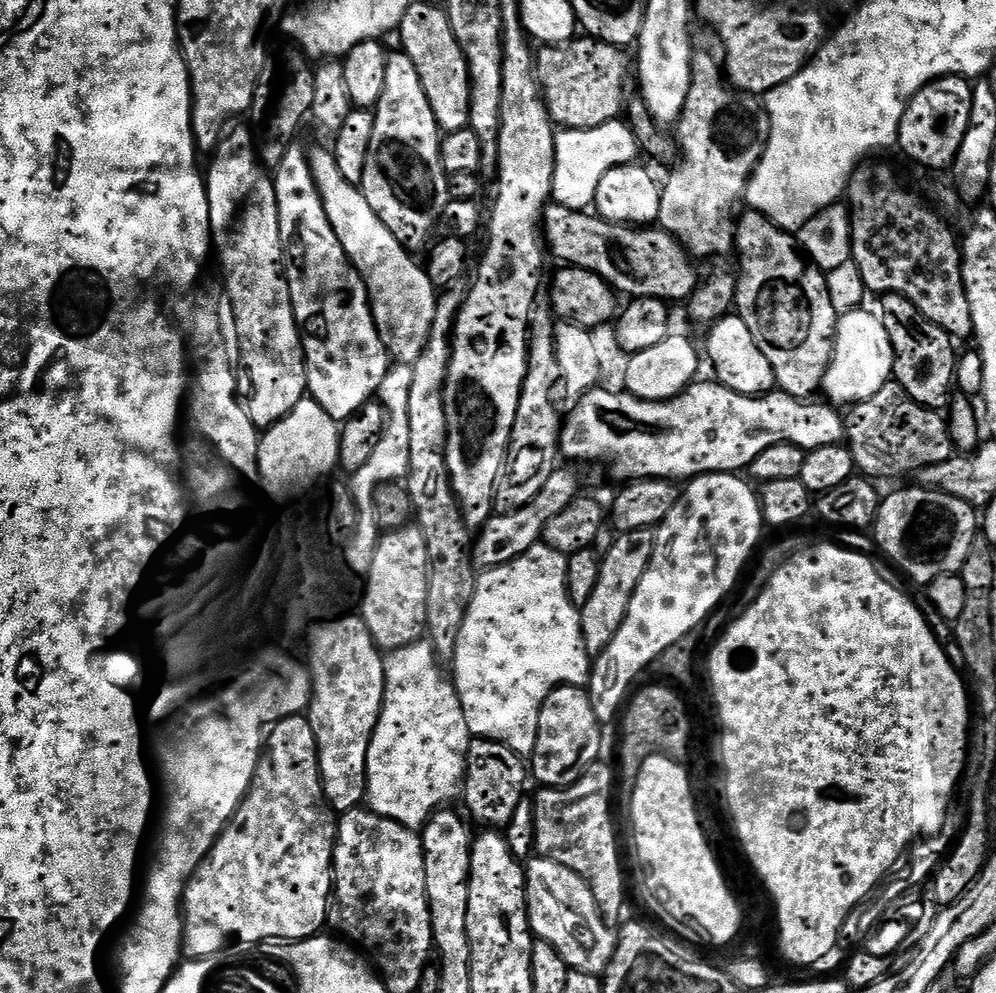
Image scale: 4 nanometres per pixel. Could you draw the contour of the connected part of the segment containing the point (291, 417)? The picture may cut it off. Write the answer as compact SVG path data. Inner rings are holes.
M305 398L294 406L286 418L282 418L259 437L258 466L262 492L276 508L292 508L300 504L340 463L341 425L318 402Z

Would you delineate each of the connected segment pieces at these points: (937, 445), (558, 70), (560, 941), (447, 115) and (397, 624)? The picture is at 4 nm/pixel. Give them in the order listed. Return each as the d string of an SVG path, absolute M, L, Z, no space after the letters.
M890 382L886 386L882 386L882 390L878 390L878 394L874 394L874 398L866 398L861 404L851 405L850 411L846 416L846 447L852 451L852 457L856 463L857 469L863 475L869 478L877 478L876 476L908 476L911 474L919 474L926 466L934 466L938 462L946 462L954 455L954 445L952 443L952 435L948 433L948 421L935 408L927 408L918 402L914 402L914 398L910 398L910 394L906 394L906 390L902 385Z
M591 38L580 39L573 39L563 46L544 46L535 53L536 81L540 84L544 105L548 108L553 125L564 130L602 126L611 120L621 119L626 108L624 91L628 88L629 53L617 48L615 44L603 44L601 40Z
M542 855L527 861L526 875L528 921L533 937L550 942L550 946L554 946L558 954L562 954L571 971L603 977L614 958L617 933L602 918L598 902L594 902L594 894L588 883L574 874L574 870L547 860Z
M414 2L406 10L398 29L399 47L408 55L410 62L418 70L418 78L422 78L422 90L426 90L426 98L430 102L430 110L434 110L434 118L438 122L441 133L457 132L468 127L470 118L470 70L466 62L466 54L462 54L462 46L458 46L458 38L454 38L454 30L450 26L450 18L443 7L435 8L432 4Z
M409 526L381 535L374 566L370 566L366 577L362 615L374 642L385 653L408 647L425 635L429 572L430 554L426 550L426 534L420 527Z

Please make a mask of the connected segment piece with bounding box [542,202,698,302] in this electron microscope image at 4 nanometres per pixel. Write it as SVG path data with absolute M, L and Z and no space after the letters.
M552 202L544 210L542 240L551 255L553 252L558 259L564 260L560 262L598 274L605 282L612 285L617 293L625 292L625 297L628 298L641 296L642 298L658 298L665 302L673 302L672 300L684 302L692 295L698 283L695 268L697 265L693 257L689 256L688 251L671 234L659 226L615 224L609 220L601 220L599 215L591 211L575 212L566 206Z

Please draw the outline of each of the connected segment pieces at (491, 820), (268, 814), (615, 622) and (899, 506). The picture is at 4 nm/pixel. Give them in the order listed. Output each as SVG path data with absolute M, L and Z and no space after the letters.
M473 739L468 747L468 768L464 772L462 804L468 807L467 815L473 821L492 830L507 829L514 818L518 804L526 798L524 783L529 783L530 768L525 757L520 756L502 741Z
M307 715L291 716L282 722L278 722L269 731L268 742L264 749L264 755L260 757L260 765L256 776L252 780L252 786L248 790L242 805L242 810L235 812L232 821L225 826L216 845L208 851L208 857L196 868L196 872L188 881L184 889L182 901L182 919L184 921L184 939L182 952L188 958L205 958L214 956L221 944L228 940L258 940L265 936L305 936L313 932L317 926L322 926L321 920L325 912L329 910L334 881L332 879L332 851L336 849L336 829L338 827L337 813L332 811L324 797L324 782L320 779L320 755L314 738L314 730L310 726Z
M653 529L630 530L619 533L609 552L602 556L594 594L590 594L590 602L579 605L584 648L588 651L589 657L595 658L603 654L610 646L610 642L614 642L614 634L618 634L622 622L626 622L626 614L630 610L630 598L634 598L634 590L638 590L638 582L642 582L642 574L646 574L646 566L650 566L655 545L656 534Z
M915 486L916 488L900 488L883 497L876 515L874 533L876 544L909 576L917 580L920 586L926 586L934 578L942 574L958 574L970 554L972 544L978 538L978 512L973 505L962 502L962 498L954 498L936 488Z

